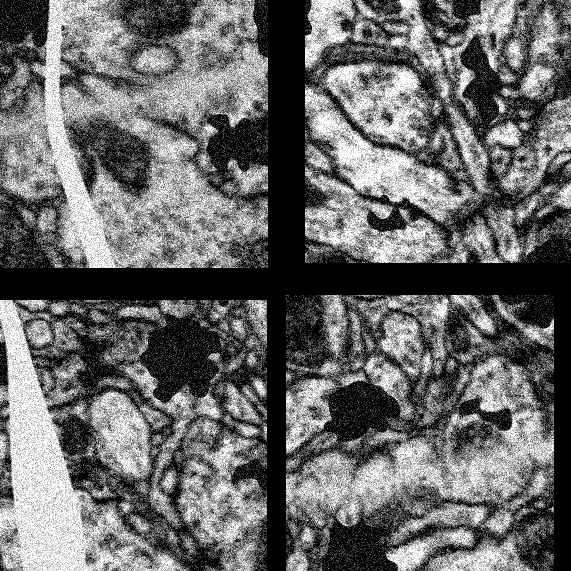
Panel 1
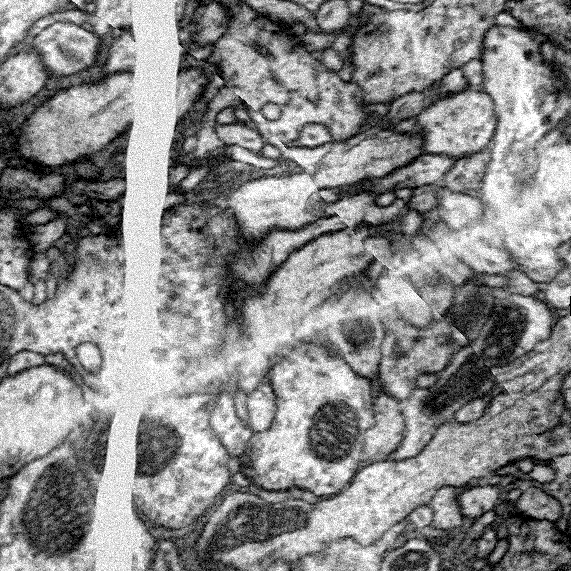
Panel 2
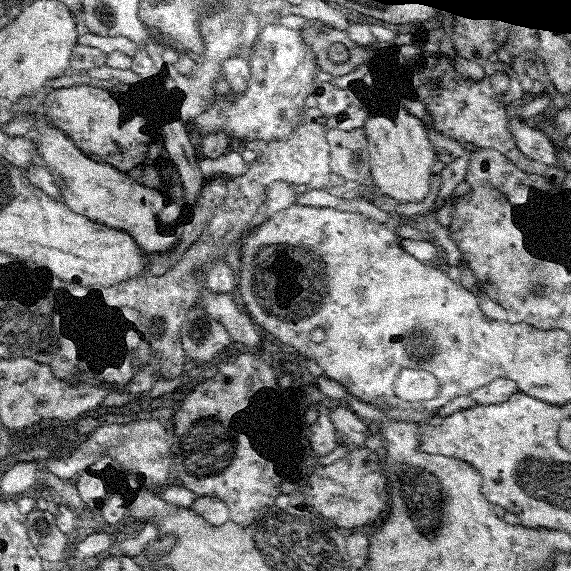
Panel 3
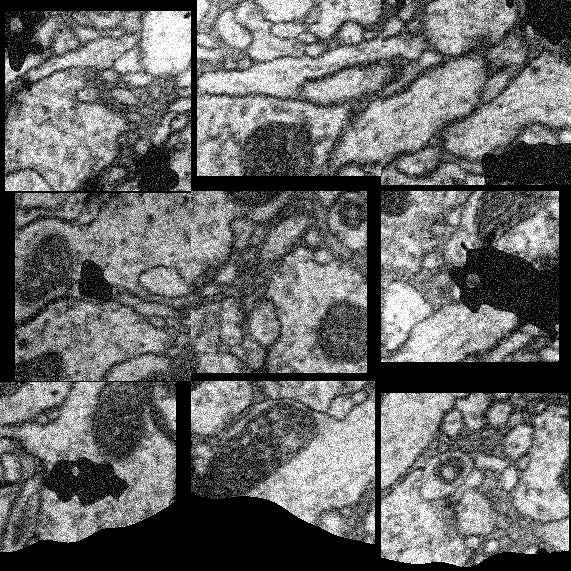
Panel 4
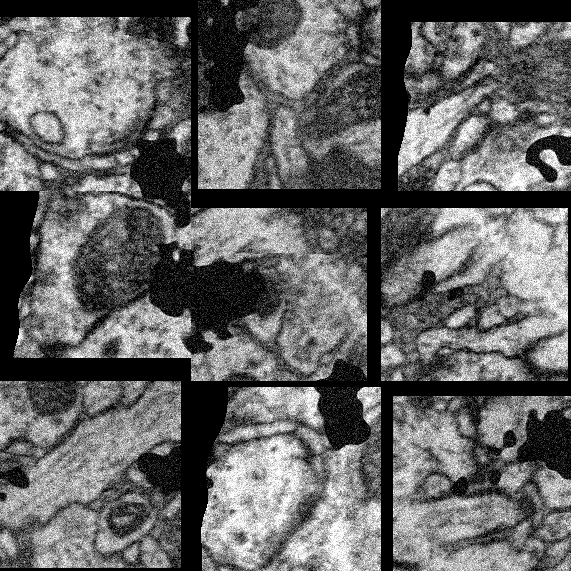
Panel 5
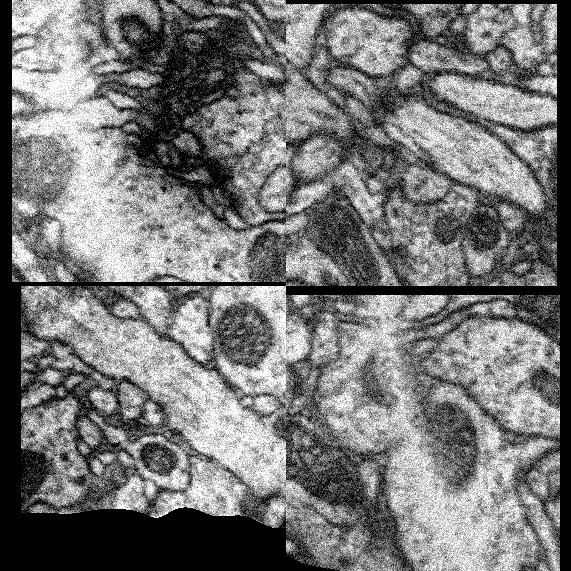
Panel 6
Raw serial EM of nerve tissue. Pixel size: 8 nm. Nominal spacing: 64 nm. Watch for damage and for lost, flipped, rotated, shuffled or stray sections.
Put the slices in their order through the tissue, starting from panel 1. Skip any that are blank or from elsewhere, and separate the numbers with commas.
1, 3, 4, 6, 5, 2

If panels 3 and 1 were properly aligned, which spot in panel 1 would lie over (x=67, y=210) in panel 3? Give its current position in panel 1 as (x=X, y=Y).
(x=353, y=192)

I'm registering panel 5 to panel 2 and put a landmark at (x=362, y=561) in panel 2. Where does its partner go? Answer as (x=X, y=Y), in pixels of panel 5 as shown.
(x=81, y=514)

